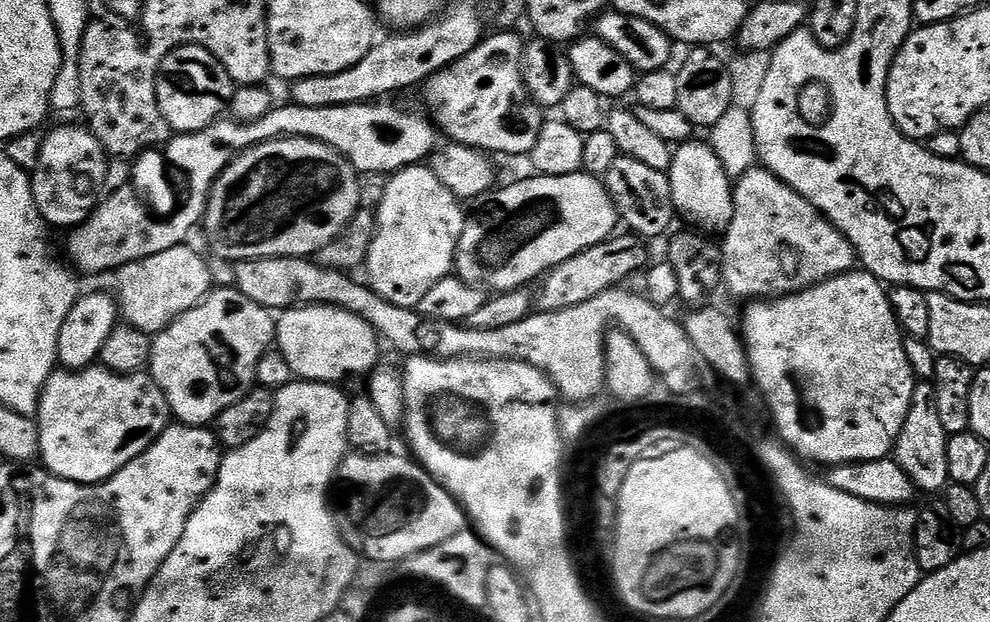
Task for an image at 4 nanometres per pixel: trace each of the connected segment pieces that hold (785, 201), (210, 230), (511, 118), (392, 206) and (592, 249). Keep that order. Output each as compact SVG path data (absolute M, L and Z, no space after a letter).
M755 166L746 170L744 174L734 180L732 196L733 220L722 236L722 284L725 289L728 287L734 295L741 296L744 302L751 301L753 298L779 298L788 296L791 292L801 292L807 288L814 287L815 284L821 284L830 278L840 276L843 272L851 272L857 267L858 257L855 248L852 247L852 243L814 205L806 202L806 198L802 198L802 194L798 194L793 188L786 186L786 182L782 182L773 172L769 172L767 168Z
M290 136L286 140L271 140L265 144L255 144L253 148L246 149L235 160L230 161L226 166L226 170L222 170L220 177L212 184L212 189L208 195L208 205L204 211L202 221L202 233L204 232L205 238L208 239L208 248L213 252L211 255L217 260L230 260L233 262L261 260L271 256L315 257L316 253L322 250L322 246L326 246L326 242L333 240L347 226L350 218L354 218L354 214L360 211L362 201L360 201L359 179L361 180L361 177L356 169L347 160L343 160L334 149L325 144L319 144L313 140L303 140L297 136Z
M496 30L493 36L485 35L466 58L424 81L423 107L437 129L448 135L449 141L479 148L485 154L501 152L504 156L527 157L534 150L534 142L538 142L546 117L540 105L528 95L520 72L525 41L519 40L514 33Z
M413 166L411 168L401 168L399 172L393 172L387 177L388 185L384 188L384 193L380 196L380 205L375 205L376 213L376 233L374 240L370 242L370 254L366 258L363 271L368 272L366 283L373 292L377 292L382 298L386 298L386 302L390 302L394 306L402 306L403 308L419 309L422 298L426 298L426 294L434 286L438 286L438 282L442 282L453 271L456 263L456 247L462 238L462 230L464 229L464 221L466 212L463 212L461 201L457 200L454 194L442 186L442 182L432 173L428 166Z
M635 234L620 235L613 235L604 243L590 246L585 252L566 258L566 262L551 268L539 281L540 293L535 293L535 307L541 312L566 310L570 306L590 302L590 298L598 298L598 294L606 290L619 288L636 276L649 263L648 248L644 245L647 243Z

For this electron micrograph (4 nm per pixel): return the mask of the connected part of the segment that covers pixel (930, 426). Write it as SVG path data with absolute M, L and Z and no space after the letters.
M930 382L917 383L904 429L896 439L894 459L921 493L943 493L950 483L948 479L950 465L946 462L948 437L948 432L942 430L942 422L938 419L938 398L935 385Z

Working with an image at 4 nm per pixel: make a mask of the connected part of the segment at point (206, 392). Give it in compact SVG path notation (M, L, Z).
M216 286L201 304L182 314L170 327L155 333L150 375L162 394L166 394L169 413L179 423L208 426L220 417L222 410L234 406L234 402L252 391L256 384L256 363L273 347L276 323L273 313L250 302L235 286Z

